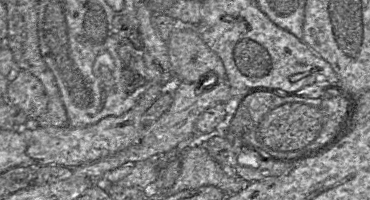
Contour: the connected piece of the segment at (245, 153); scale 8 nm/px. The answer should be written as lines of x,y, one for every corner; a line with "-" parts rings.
203,136
202,145
220,166
231,166
246,182
260,181
287,173
292,165
262,160
249,146
234,146
223,136

